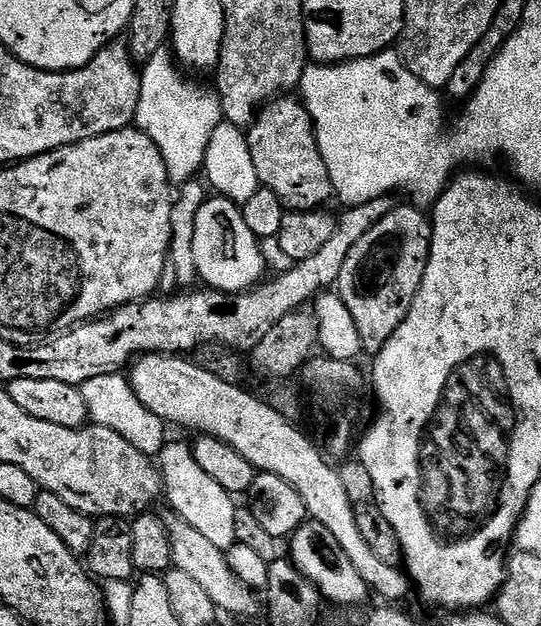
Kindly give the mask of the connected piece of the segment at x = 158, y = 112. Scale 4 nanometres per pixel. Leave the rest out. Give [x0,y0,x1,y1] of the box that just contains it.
[134,62,224,182]

